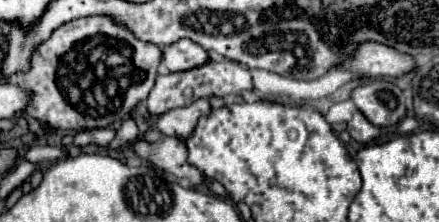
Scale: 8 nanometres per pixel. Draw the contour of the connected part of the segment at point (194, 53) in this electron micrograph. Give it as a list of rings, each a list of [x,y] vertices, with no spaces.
[[[180,39],[164,49],[162,65],[166,65],[170,71],[178,73],[178,71],[190,71],[190,69],[202,67],[210,59],[212,57],[204,47],[200,47],[198,43],[194,43],[190,39]]]

